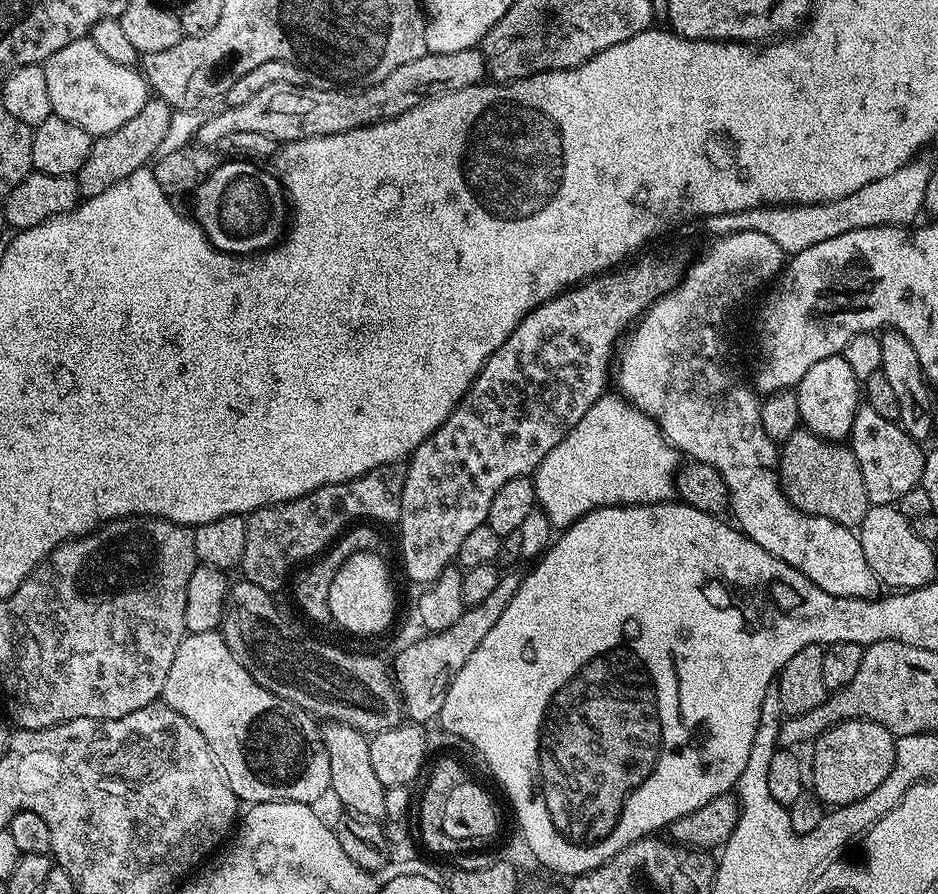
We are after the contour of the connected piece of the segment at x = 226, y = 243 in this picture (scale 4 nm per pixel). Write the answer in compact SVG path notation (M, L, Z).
M225 159L198 185L191 197L194 219L220 252L251 256L275 248L290 223L284 185L267 167L247 160Z

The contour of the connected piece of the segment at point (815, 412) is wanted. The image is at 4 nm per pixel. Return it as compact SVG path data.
M844 355L822 358L822 362L814 362L810 370L806 370L806 378L796 385L800 423L821 436L824 440L844 442L852 435L856 412L862 406L862 381L850 370Z

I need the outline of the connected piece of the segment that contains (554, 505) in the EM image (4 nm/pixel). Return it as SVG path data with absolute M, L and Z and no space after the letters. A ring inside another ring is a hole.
M605 394L582 414L582 422L542 458L536 467L534 483L536 503L549 519L551 527L563 530L594 508L613 508L619 504L662 504L673 499L676 491L676 470L682 463L681 453L662 434L662 430L646 414L629 404L619 394Z

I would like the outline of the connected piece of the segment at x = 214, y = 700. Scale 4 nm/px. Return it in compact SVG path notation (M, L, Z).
M219 631L194 632L185 635L178 646L178 654L174 654L174 662L170 662L170 674L166 674L166 686L162 697L163 703L170 705L186 722L190 722L206 738L216 766L224 773L230 790L234 790L237 801L245 805L262 802L302 802L315 805L325 795L329 795L330 758L326 754L326 746L320 737L320 728L312 713L297 704L291 704L266 690L247 672L234 658L230 646L226 646L224 637Z

